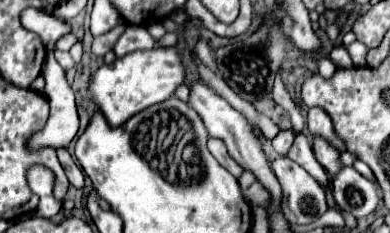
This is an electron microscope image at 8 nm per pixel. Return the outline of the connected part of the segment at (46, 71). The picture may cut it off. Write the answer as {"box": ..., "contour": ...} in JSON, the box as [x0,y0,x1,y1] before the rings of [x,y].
{"box":[31,54,79,146],"contour":[[[53,54],[45,58],[41,76],[45,78],[43,94],[51,104],[51,116],[45,128],[31,138],[31,146],[67,146],[79,130],[73,90],[65,78],[65,70],[57,64]]]}

